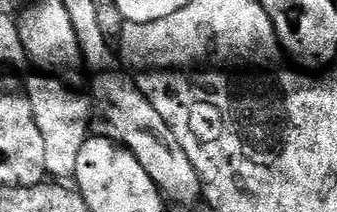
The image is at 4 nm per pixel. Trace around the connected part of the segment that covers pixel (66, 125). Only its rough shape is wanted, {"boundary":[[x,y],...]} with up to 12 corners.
{"boundary":[[46,75],[24,96],[41,168],[73,174],[88,139],[91,102]]}

